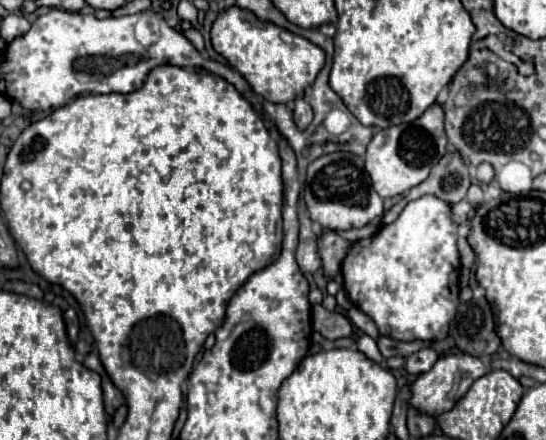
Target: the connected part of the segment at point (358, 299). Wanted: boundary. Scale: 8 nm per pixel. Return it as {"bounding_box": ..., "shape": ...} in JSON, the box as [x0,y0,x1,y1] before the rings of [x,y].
{"bounding_box":[341,195,461,341],"shape":[[[425,195],[409,201],[399,217],[383,225],[375,235],[353,243],[341,263],[343,287],[353,305],[367,313],[381,335],[389,335],[397,341],[415,339],[445,339],[449,333],[449,323],[457,311],[449,297],[459,297],[459,271],[461,259],[457,251],[457,231],[459,225],[451,219],[451,205],[435,195]]]}

